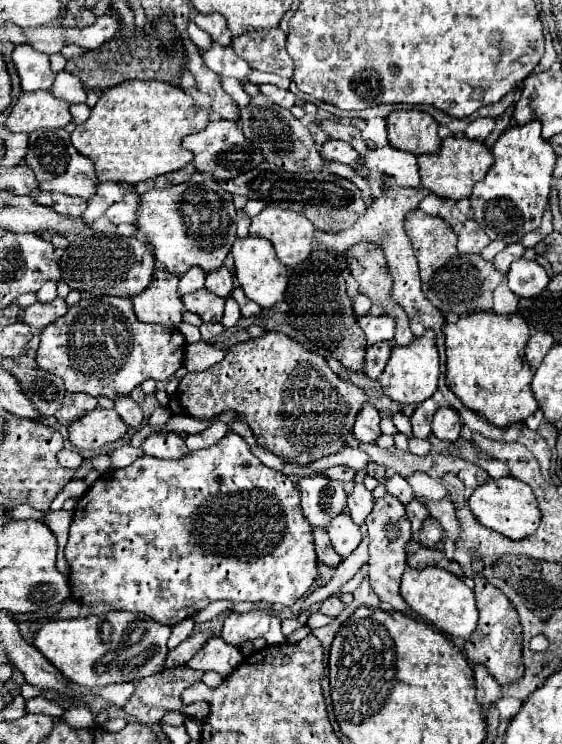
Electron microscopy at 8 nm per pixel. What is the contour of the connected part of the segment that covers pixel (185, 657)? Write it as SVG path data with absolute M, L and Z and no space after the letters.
M199 632L199 634L189 636L187 640L183 640L177 648L173 648L173 650L167 652L167 658L163 662L163 668L175 668L175 666L181 666L181 664L189 662L193 658L193 654L203 646L203 642L209 636L211 636L211 632Z

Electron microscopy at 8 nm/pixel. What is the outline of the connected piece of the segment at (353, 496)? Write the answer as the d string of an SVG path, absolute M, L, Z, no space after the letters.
M355 482L353 492L347 494L347 510L349 510L351 518L353 518L357 524L365 522L367 514L369 514L371 508L373 508L373 502L375 502L375 500L371 498L371 492L363 486L363 482Z

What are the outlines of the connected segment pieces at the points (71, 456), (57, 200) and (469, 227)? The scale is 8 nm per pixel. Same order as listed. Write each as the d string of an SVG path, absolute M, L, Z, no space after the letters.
M61 450L57 454L57 460L63 468L71 468L71 470L77 470L83 462L83 456L79 452L73 452L73 450Z
M39 192L35 200L43 202L43 206L51 206L59 214L73 214L73 216L83 216L85 206L87 206L83 198L75 198L61 192Z
M467 220L459 232L457 232L457 248L463 254L477 254L481 252L481 248L485 248L491 240L489 236L483 232L483 228L475 222L475 220Z

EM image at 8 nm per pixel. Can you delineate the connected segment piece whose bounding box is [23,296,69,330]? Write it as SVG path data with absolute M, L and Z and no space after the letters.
M57 296L53 302L35 302L29 308L25 308L23 314L23 322L29 326L35 326L35 330L55 322L59 316L63 316L67 312L67 304L61 296Z

